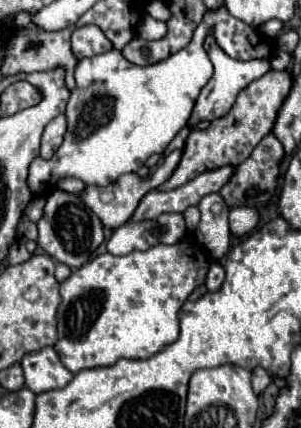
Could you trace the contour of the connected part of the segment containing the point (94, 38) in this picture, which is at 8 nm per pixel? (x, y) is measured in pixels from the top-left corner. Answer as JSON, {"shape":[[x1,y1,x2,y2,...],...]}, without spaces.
{"shape":[[82,26,82,28,76,28,72,34,72,50,77,59,98,55,112,48,111,42,96,26]]}

